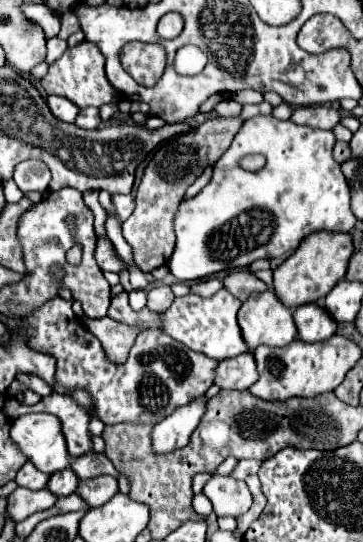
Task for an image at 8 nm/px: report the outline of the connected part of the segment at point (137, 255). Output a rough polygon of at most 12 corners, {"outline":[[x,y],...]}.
{"outline":[[239,117],[207,119],[159,145],[123,223],[145,273],[173,253],[187,187],[219,161]]}

